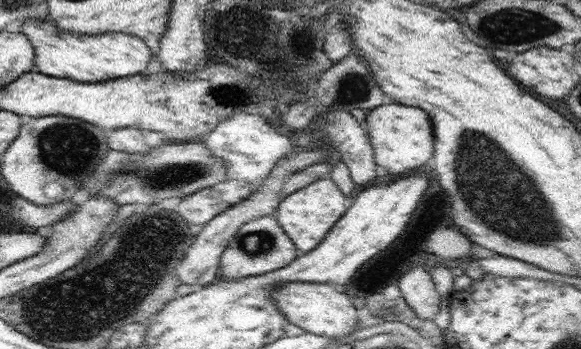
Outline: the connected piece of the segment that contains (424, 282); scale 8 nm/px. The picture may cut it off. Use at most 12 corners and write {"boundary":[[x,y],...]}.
{"boundary":[[423,267],[407,271],[398,286],[407,305],[433,321],[445,303]]}

